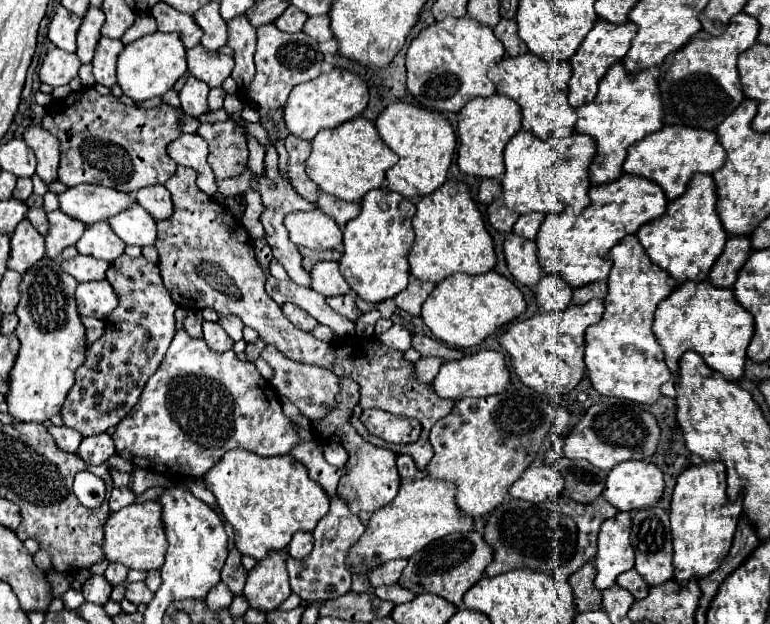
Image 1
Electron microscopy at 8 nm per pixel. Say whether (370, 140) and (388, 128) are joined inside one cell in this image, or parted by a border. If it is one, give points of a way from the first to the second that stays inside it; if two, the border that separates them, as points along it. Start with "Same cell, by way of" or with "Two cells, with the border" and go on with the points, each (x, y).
Two cells, with the border (375, 122), (376, 129), (384, 143), (399, 157), (397, 163), (386, 171), (385, 185)

